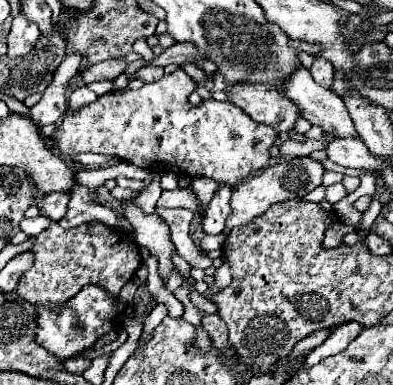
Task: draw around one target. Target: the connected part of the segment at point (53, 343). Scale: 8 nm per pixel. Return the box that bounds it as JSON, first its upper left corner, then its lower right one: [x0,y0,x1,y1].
[36,286,118,360]

